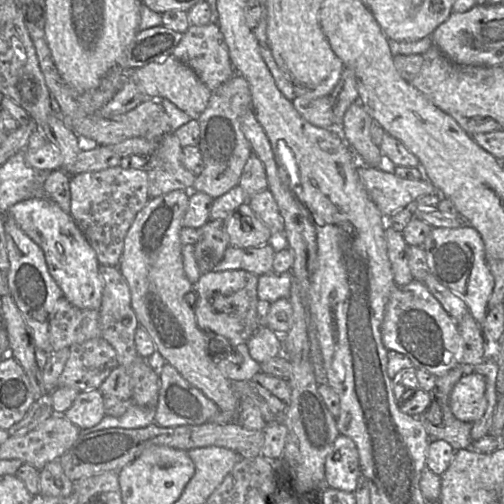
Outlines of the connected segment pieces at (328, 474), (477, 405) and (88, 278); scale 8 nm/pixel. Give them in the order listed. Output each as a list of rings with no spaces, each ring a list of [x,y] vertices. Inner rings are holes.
[[[339,435],[325,460],[325,479],[329,488],[354,492],[361,474],[359,454],[353,440]]]
[[[465,375],[453,387],[450,409],[460,421],[474,423],[482,418],[487,406],[486,382],[483,375]]]
[[[32,198],[12,205],[7,215],[42,249],[48,271],[62,290],[63,297],[78,308],[100,310],[103,297],[103,280],[99,273],[100,263],[94,249],[79,230],[70,213],[64,212],[55,202],[48,198]]]

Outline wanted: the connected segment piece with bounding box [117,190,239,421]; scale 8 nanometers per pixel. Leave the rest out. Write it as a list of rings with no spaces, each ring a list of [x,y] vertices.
[[[174,190],[150,199],[137,213],[126,233],[117,267],[129,286],[131,305],[138,323],[150,335],[156,350],[189,383],[212,400],[221,412],[231,414],[232,421],[235,421],[239,399],[231,381],[222,375],[210,357],[210,338],[199,328],[188,300],[193,284],[184,271],[180,232],[184,227],[189,195],[190,192]]]

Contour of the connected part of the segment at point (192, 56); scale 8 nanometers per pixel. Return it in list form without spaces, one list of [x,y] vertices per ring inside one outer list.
[[[217,22],[190,26],[182,33],[172,55],[193,69],[210,90],[236,73]]]

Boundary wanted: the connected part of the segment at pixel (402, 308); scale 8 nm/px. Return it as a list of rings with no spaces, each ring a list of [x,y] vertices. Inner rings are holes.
[[[413,280],[393,289],[385,308],[381,337],[388,351],[408,357],[416,369],[442,376],[461,364],[463,340],[457,322],[445,311],[426,286]]]

